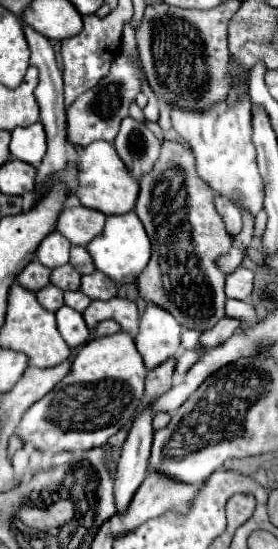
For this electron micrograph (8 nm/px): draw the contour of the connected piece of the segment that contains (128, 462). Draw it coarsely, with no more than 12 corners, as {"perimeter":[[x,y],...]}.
{"perimeter":[[153,406],[129,428],[117,466],[115,506],[125,514],[147,476]]}

